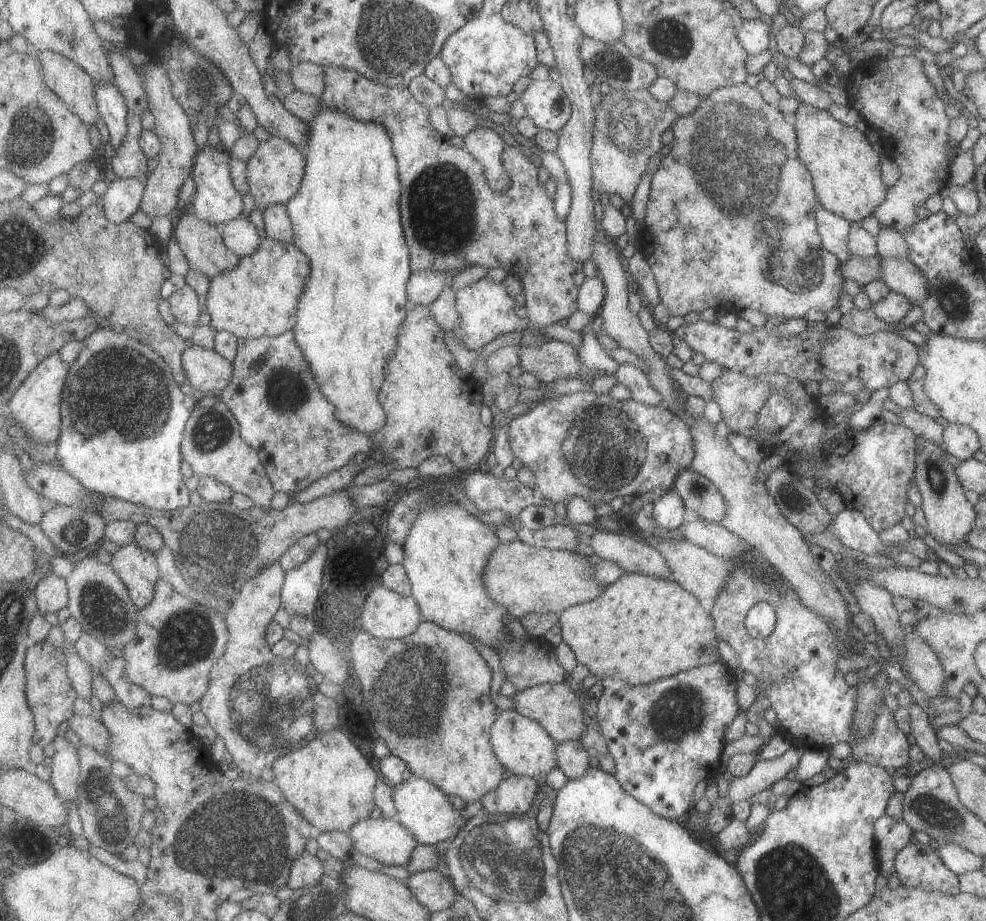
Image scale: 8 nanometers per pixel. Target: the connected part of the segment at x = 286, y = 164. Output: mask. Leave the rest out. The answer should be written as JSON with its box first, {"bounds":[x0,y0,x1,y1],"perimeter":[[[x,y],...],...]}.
{"bounds":[249,137,309,210],"perimeter":[[[272,137],[261,143],[256,156],[249,160],[249,181],[251,192],[256,198],[256,208],[266,210],[278,203],[288,204],[302,190],[305,183],[309,156],[306,151],[292,144],[287,138]]]}

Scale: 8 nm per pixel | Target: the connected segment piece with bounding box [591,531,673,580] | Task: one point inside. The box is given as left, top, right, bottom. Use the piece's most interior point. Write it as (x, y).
(632, 555)

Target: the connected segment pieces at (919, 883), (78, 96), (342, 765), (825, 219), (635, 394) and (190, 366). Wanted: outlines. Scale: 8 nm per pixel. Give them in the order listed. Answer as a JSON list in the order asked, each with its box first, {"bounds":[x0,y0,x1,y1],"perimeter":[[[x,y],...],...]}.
[{"bounds":[895,839,961,896],"perimeter":[[[912,839],[895,858],[896,875],[906,888],[919,888],[926,892],[938,891],[956,896],[961,892],[959,876],[944,864],[937,850],[935,844],[926,845]]]},{"bounds":[38,50,102,126],"perimeter":[[[55,50],[39,51],[38,56],[49,85],[90,126],[96,124],[102,116],[95,78],[81,64]]]},{"bounds":[276,730,378,832],"perimeter":[[[342,730],[321,734],[306,746],[276,760],[276,782],[301,813],[309,818],[316,832],[351,830],[361,820],[368,820],[377,806],[378,770]]]},{"bounds":[815,200,852,263],"perimeter":[[[819,200],[817,202],[817,209],[815,210],[815,217],[821,245],[828,252],[837,256],[841,263],[848,262],[852,254],[847,245],[847,238],[852,223],[837,214],[828,212]]]},{"bounds":[614,363,664,407],"perimeter":[[[630,363],[619,364],[614,374],[618,383],[630,389],[631,398],[644,404],[660,407],[664,405],[663,396],[652,386],[648,375]]]},{"bounds":[185,346,235,393],"perimeter":[[[191,346],[185,352],[185,367],[190,384],[202,393],[221,393],[233,383],[235,363],[224,358],[218,350]]]}]

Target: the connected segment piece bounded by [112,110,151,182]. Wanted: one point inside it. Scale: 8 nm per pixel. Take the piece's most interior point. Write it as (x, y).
(131, 160)

